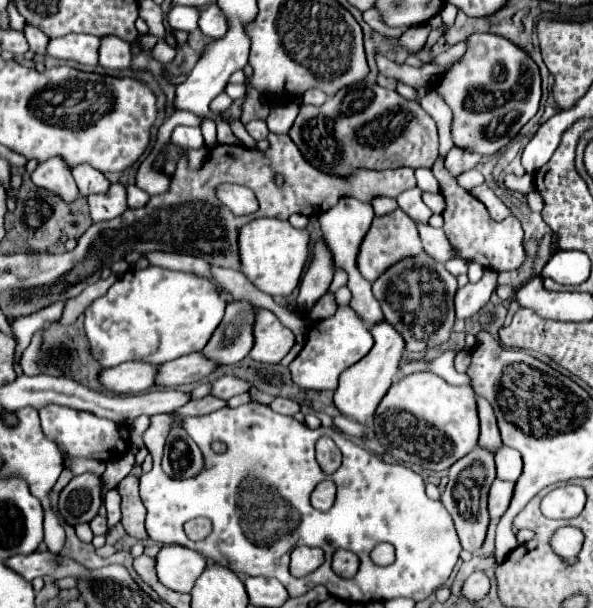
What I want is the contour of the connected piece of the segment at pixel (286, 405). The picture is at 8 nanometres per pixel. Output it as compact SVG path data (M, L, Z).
M274 398L270 408L278 414L286 414L286 416L294 416L298 410L300 410L300 404L290 400L290 398Z

